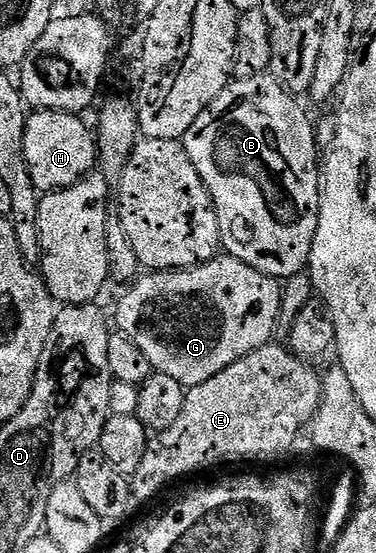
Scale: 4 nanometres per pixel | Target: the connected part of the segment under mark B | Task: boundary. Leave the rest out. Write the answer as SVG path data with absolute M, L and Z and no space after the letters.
M269 73L233 79L230 80L229 86L210 103L209 107L202 111L199 119L195 119L195 123L191 123L191 127L185 132L183 138L187 155L191 159L195 171L199 171L199 179L203 179L203 183L209 192L209 198L213 201L213 210L217 216L219 231L221 232L221 249L228 256L255 267L269 277L278 279L288 279L295 276L296 273L306 272L311 247L315 239L315 231L317 230L317 216L321 210L321 171L319 168L319 149L317 153L317 137L313 134L313 125L309 122L308 115L301 110L301 105L297 101L300 100L289 90L284 89Z

